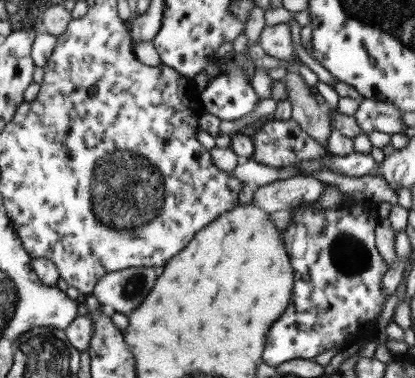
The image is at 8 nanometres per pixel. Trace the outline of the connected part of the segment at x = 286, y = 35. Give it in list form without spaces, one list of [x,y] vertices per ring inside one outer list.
[[[288,23],[264,27],[258,44],[268,56],[288,63],[290,71],[296,71],[298,65],[295,64],[295,60],[299,61],[299,59],[294,53],[296,49],[294,49],[294,39],[292,39],[292,31]]]

